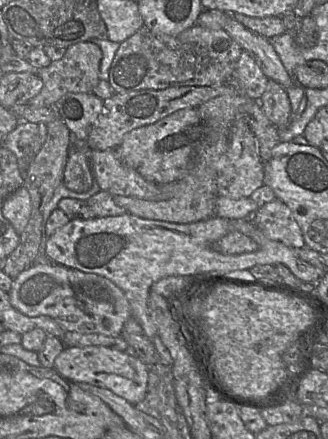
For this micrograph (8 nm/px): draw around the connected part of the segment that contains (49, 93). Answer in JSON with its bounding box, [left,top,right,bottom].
[27,42,102,108]

